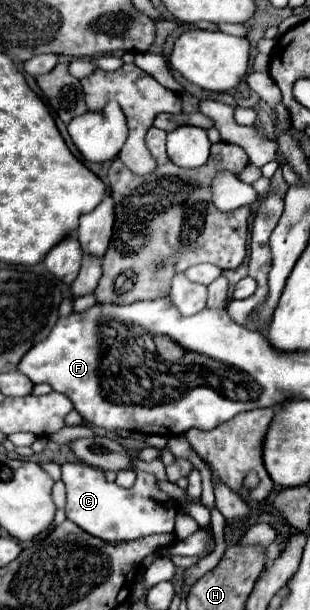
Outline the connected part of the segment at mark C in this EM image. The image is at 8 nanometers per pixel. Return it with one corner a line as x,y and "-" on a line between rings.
65,462
61,464
61,480
67,488
67,520
101,540
137,540
147,534
171,533
174,530
177,504
167,492
159,490
157,478
149,472
139,472
131,488
121,488
115,482
107,482
105,472
95,466
85,462

